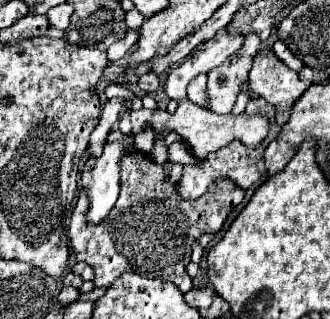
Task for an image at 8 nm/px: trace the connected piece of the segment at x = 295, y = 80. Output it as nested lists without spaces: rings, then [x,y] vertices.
[[[263,50],[255,56],[253,68],[249,72],[249,84],[255,96],[261,96],[275,106],[275,118],[279,126],[287,122],[293,102],[309,88],[309,82],[299,80],[299,76],[271,50]]]

